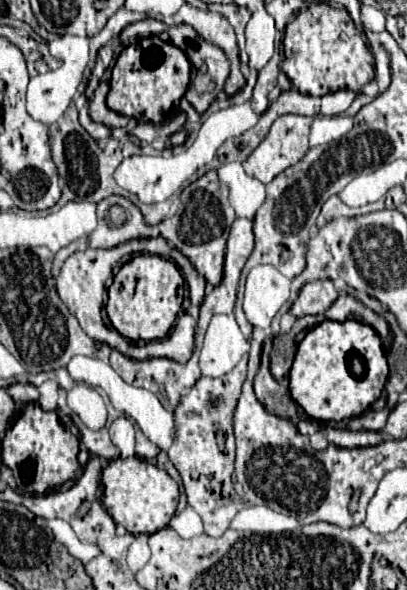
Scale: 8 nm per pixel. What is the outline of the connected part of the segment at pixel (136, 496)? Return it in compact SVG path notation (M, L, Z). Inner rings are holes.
M131 456L111 460L103 470L103 504L115 524L121 524L131 534L153 534L165 528L175 514L179 502L179 486L175 480L155 464L147 464L147 460Z

